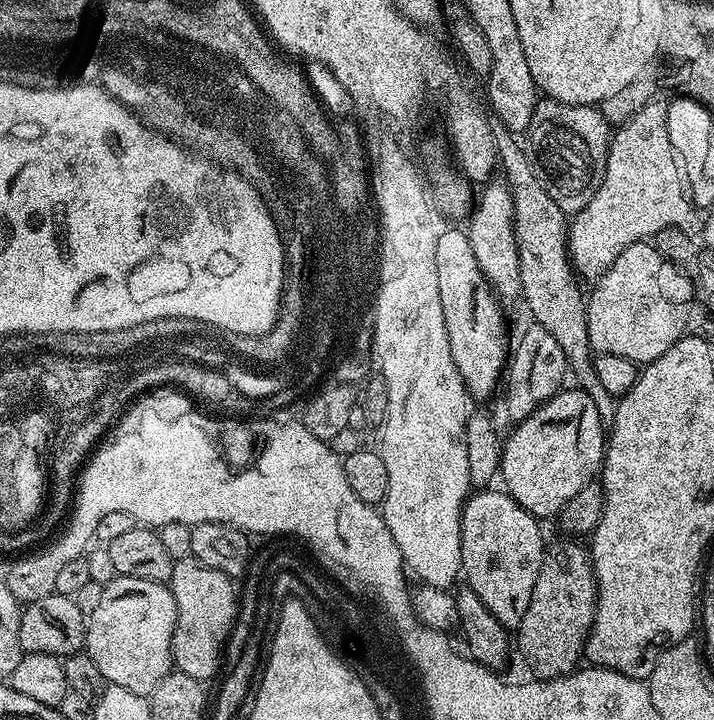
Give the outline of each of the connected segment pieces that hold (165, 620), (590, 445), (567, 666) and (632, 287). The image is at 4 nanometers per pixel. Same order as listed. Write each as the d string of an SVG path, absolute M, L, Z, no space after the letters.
M116 576L103 589L98 606L86 617L84 648L105 681L117 684L128 676L130 658L140 656L140 644L148 636L162 636L168 632L164 628L176 625L176 603L171 587L158 580Z
M568 386L558 394L554 394L554 398L545 402L530 418L519 421L507 433L500 454L499 475L502 480L504 476L503 487L508 495L518 501L531 516L556 518L580 490L597 479L604 462L605 447L606 429L599 421L598 409L594 406L593 399L582 389Z
M564 539L568 540L560 540L545 551L530 606L514 632L515 651L520 651L532 671L529 673L537 680L553 680L577 671L596 613L596 577L592 575L589 549L575 544L575 539Z
M641 242L626 246L626 250L614 258L604 275L595 281L594 287L596 289L592 297L590 294L586 300L589 344L593 353L602 356L614 354L618 358L633 360L637 366L643 366L662 358L662 354L666 354L666 350L670 350L670 346L674 346L674 342L685 335L688 303L694 296L694 284L680 269L664 259L655 243Z

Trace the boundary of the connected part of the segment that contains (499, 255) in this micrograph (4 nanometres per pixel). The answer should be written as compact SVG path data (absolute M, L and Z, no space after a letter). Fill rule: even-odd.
M491 179L481 196L477 197L475 206L469 215L469 226L466 226L471 250L478 262L483 276L503 303L516 301L521 297L521 278L519 270L519 254L514 233L514 202L512 191L503 179Z

